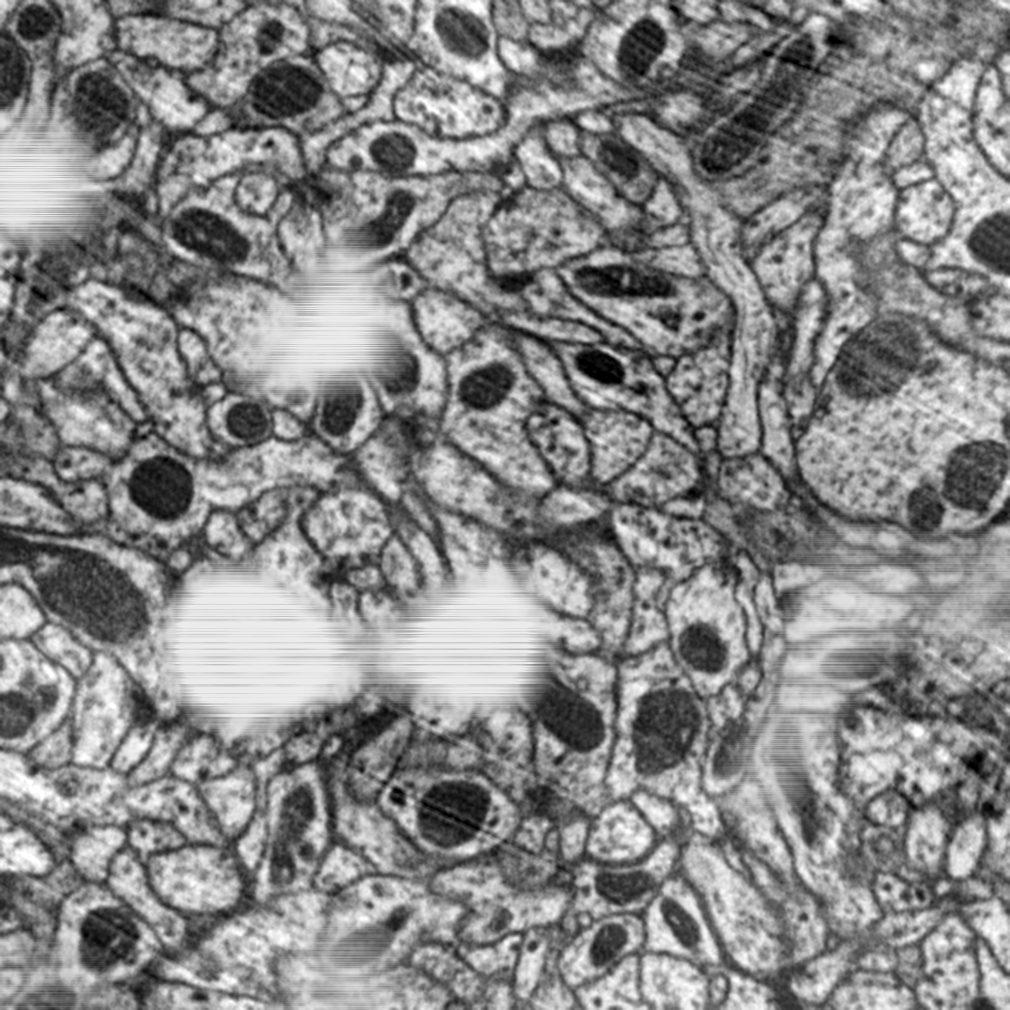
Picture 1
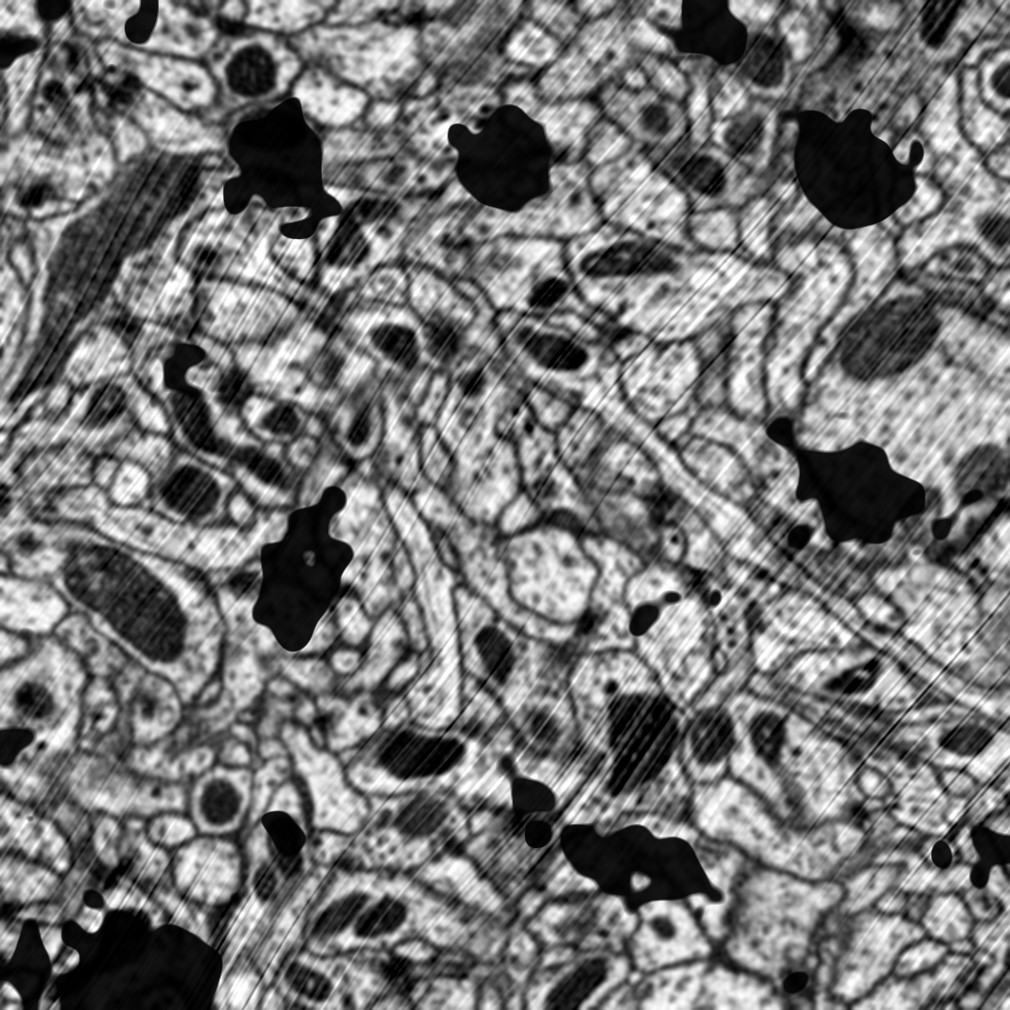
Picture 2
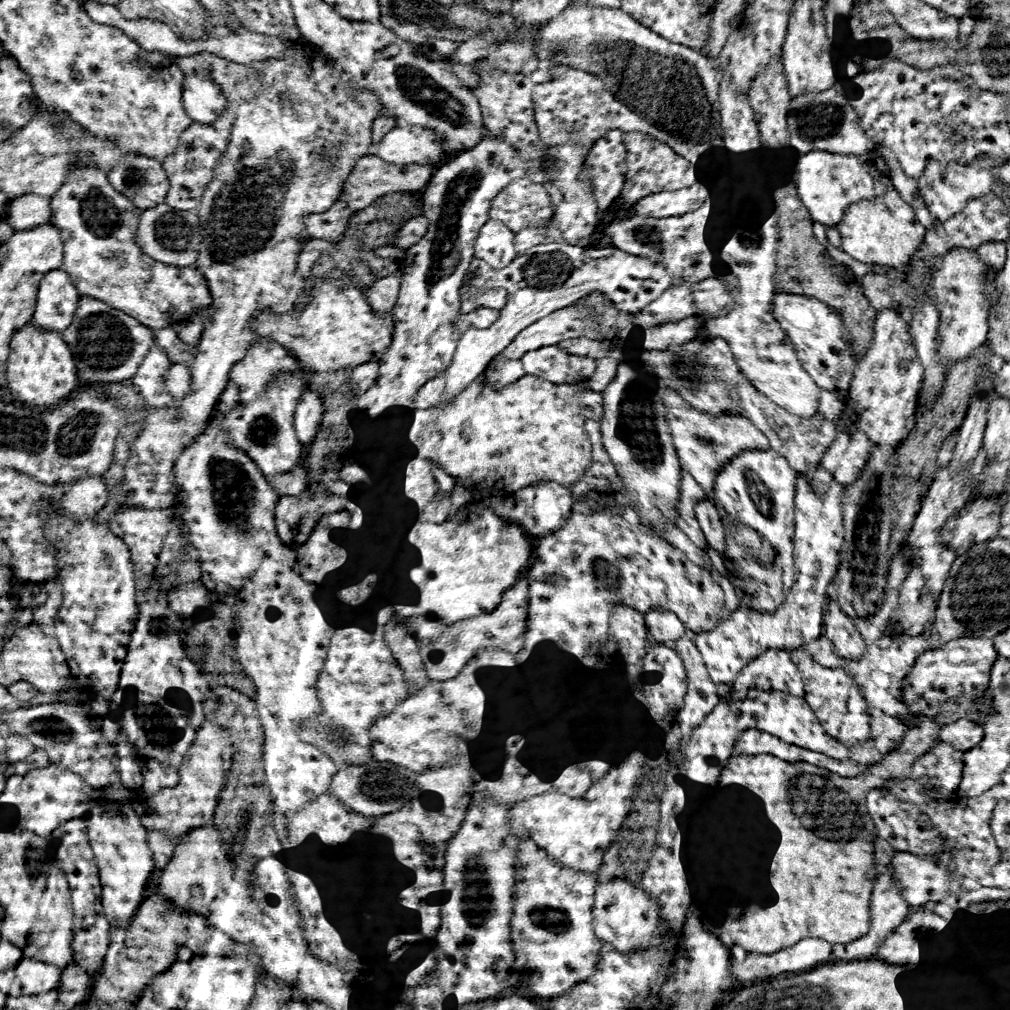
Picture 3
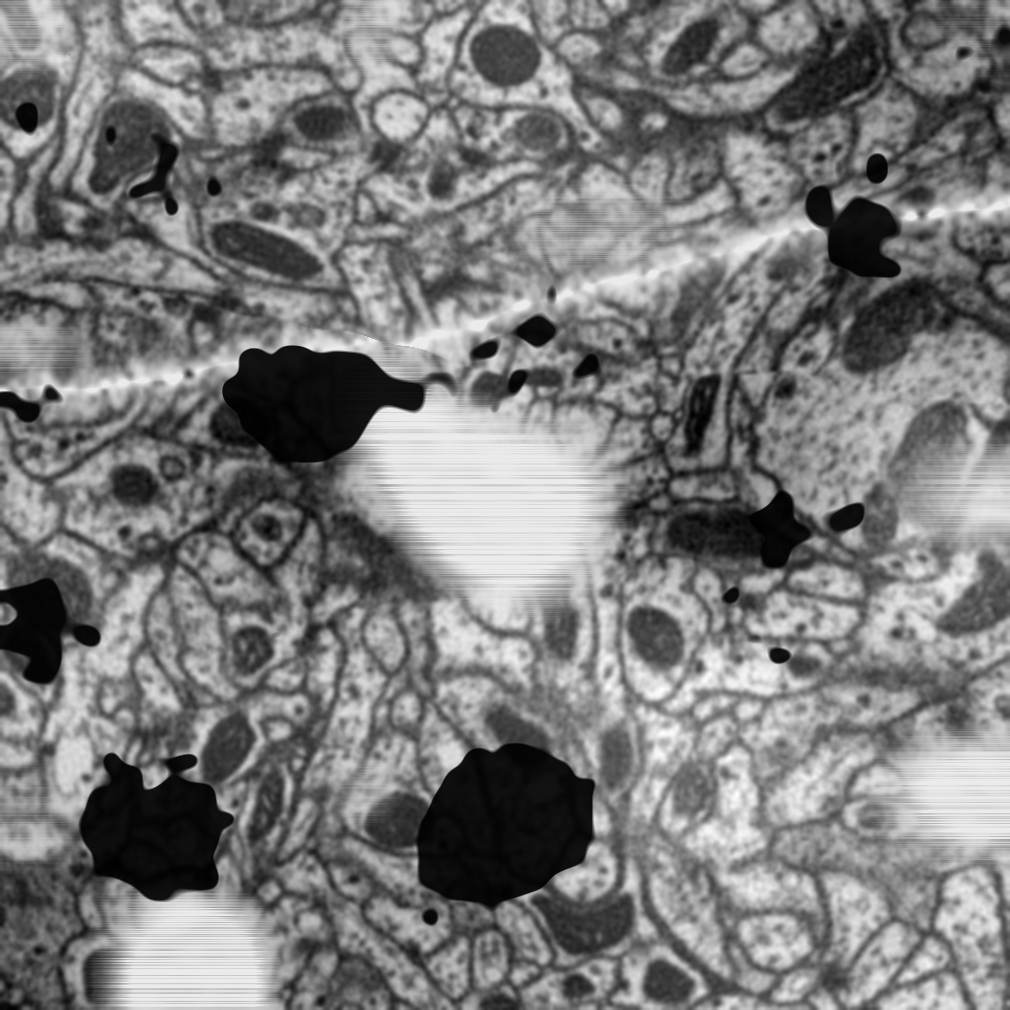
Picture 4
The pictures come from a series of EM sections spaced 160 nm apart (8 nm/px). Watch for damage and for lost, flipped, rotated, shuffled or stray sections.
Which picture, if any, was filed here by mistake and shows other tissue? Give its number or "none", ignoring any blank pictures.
none

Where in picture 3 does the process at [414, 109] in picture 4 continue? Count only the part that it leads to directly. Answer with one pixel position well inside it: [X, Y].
[826, 183]

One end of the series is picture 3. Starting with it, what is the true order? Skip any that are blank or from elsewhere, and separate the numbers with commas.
3, 2, 1, 4

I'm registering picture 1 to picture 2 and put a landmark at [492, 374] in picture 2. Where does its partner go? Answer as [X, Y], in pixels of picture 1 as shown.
[498, 381]

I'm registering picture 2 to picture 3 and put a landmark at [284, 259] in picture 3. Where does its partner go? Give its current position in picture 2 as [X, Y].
[200, 613]

